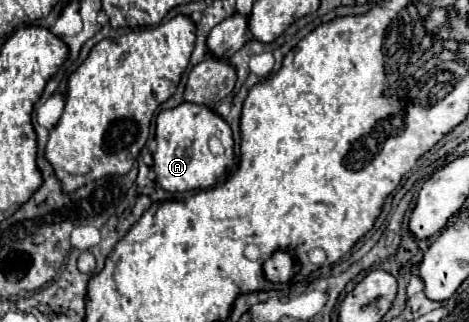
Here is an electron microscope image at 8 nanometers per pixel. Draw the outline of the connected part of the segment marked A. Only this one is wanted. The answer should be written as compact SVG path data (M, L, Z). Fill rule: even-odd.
M181 103L175 109L165 109L157 115L157 133L155 133L157 149L153 153L153 171L157 175L157 183L169 193L183 193L193 189L209 189L217 183L217 179L233 167L233 133L225 119L221 119L213 109L205 105ZM217 137L225 153L213 155L207 147L207 141Z

